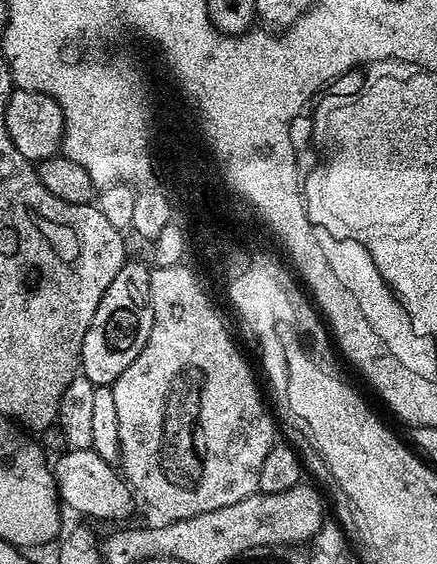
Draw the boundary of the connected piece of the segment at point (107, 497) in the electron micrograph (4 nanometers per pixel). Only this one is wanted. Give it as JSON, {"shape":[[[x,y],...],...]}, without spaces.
{"shape":[[[89,448],[67,450],[53,461],[54,482],[63,505],[75,508],[94,520],[118,520],[130,512],[132,489],[111,461],[97,456]]]}

